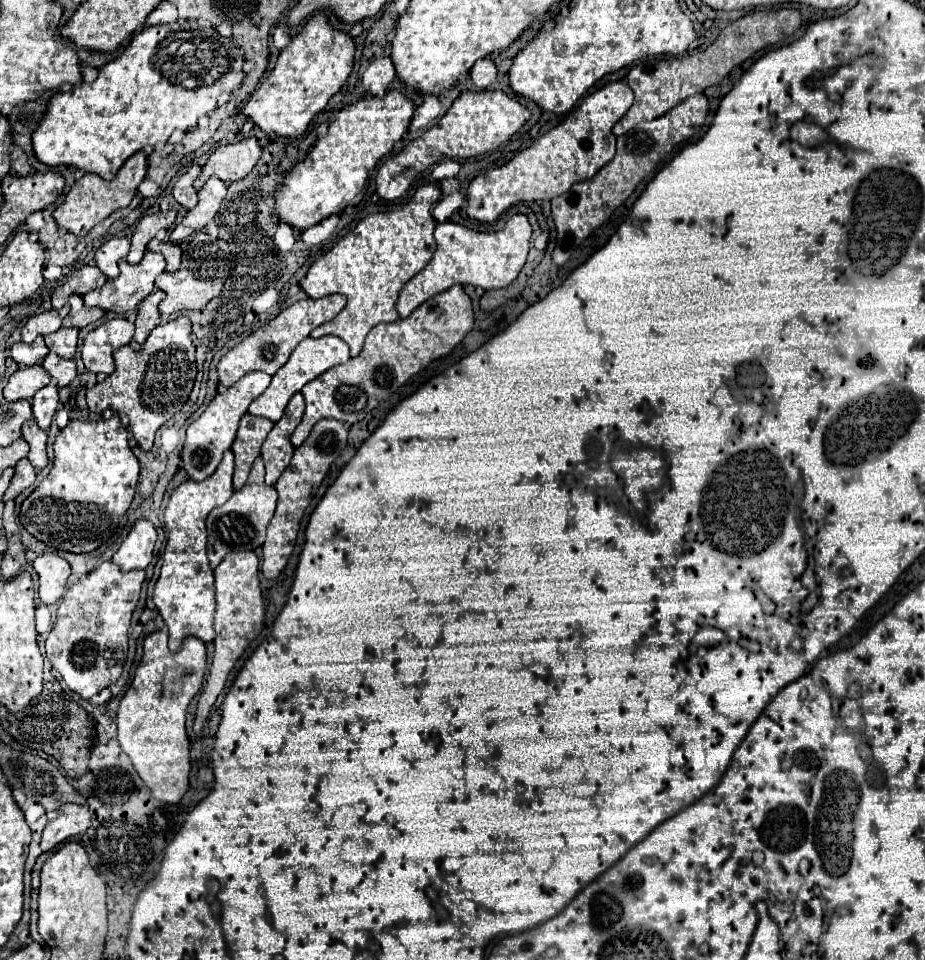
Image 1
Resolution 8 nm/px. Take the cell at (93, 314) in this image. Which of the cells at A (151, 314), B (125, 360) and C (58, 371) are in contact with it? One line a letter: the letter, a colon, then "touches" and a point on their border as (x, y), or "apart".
A: apart
B: apart
C: apart

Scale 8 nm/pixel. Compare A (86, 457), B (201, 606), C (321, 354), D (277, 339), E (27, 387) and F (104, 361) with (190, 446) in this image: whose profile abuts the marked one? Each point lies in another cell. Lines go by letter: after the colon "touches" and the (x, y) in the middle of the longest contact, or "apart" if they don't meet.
A: apart
B: touches (213, 471)
C: touches (260, 394)
D: touches (247, 373)
E: apart
F: apart

